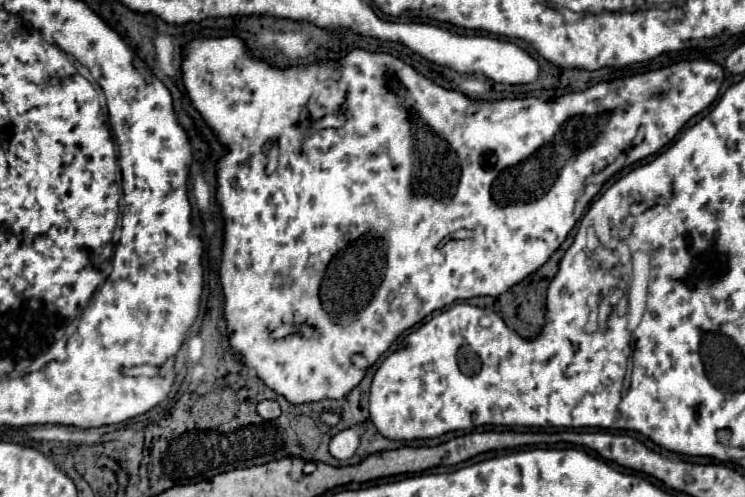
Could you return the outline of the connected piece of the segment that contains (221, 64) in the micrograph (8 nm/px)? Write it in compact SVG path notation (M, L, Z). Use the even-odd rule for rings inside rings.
M208 37L208 39L194 39L186 47L186 57L182 63L184 73L184 85L192 99L192 105L200 111L206 123L216 131L222 145L228 147L228 153L218 163L218 203L224 217L224 247L222 247L222 265L220 265L220 281L224 289L224 313L228 321L228 335L230 335L230 347L242 355L242 359L248 363L248 367L256 369L258 377L272 389L278 385L274 383L286 383L280 385L276 393L282 393L290 403L310 403L320 399L342 399L346 397L364 377L368 365L376 363L376 359L396 341L396 337L420 323L426 315L432 311L438 311L456 299L470 299L478 295L500 295L506 293L512 285L520 283L524 277L534 273L538 267L542 267L548 257L564 243L566 235L572 231L576 221L584 215L588 203L592 197L600 191L600 183L590 183L588 177L594 173L604 171L608 165L612 165L622 151L626 151L624 165L636 163L638 159L652 155L660 151L666 143L670 143L676 133L700 111L710 107L714 99L718 97L724 71L718 63L712 61L682 61L674 63L670 67L648 71L642 75L632 75L622 79L618 85L612 83L598 83L586 91L568 93L558 97L556 101L542 103L540 99L508 99L508 101L472 101L466 95L458 91L448 91L432 83L430 79L422 77L416 69L406 65L404 61L388 55L388 53L368 53L364 49L356 49L348 53L342 59L342 73L340 81L334 79L318 79L316 65L308 67L288 67L288 69L276 69L268 63L250 57L250 51L246 49L244 41L238 37ZM340 105L346 105L346 117L348 121L334 129L322 129L322 131L306 131L304 119L298 115L298 107L308 107L312 119L320 119L328 113L334 113ZM642 129L642 141L634 147L630 147L632 139ZM272 143L278 147L278 169L272 175L266 175L266 163L268 155L264 153L264 145ZM458 229L472 229L476 235L470 239L452 239L440 245L440 241L458 231ZM280 323L312 323L318 331L314 339L304 339L298 333L292 333L284 339L272 339L270 331L276 329ZM264 349L262 359L260 351ZM312 367L310 377L306 377L308 369Z

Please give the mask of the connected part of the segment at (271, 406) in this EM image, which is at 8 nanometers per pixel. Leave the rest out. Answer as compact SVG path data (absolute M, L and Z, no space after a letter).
M262 401L258 405L258 413L264 419L276 419L280 415L280 405L278 405L278 401Z

